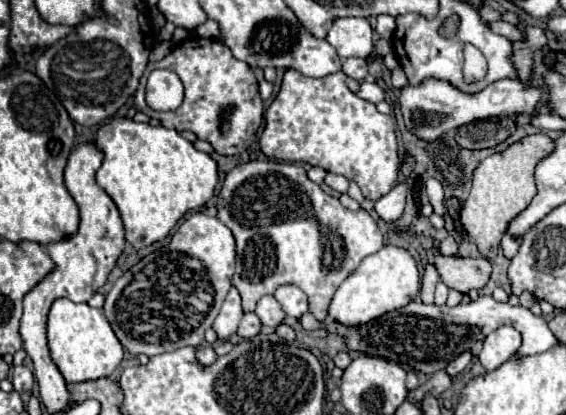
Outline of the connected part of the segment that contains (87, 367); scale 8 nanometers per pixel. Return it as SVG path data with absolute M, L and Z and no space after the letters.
M60 297L52 303L48 313L48 347L50 357L66 383L82 383L100 377L110 377L124 359L124 347L116 339L102 309L94 309L88 303L74 303Z

